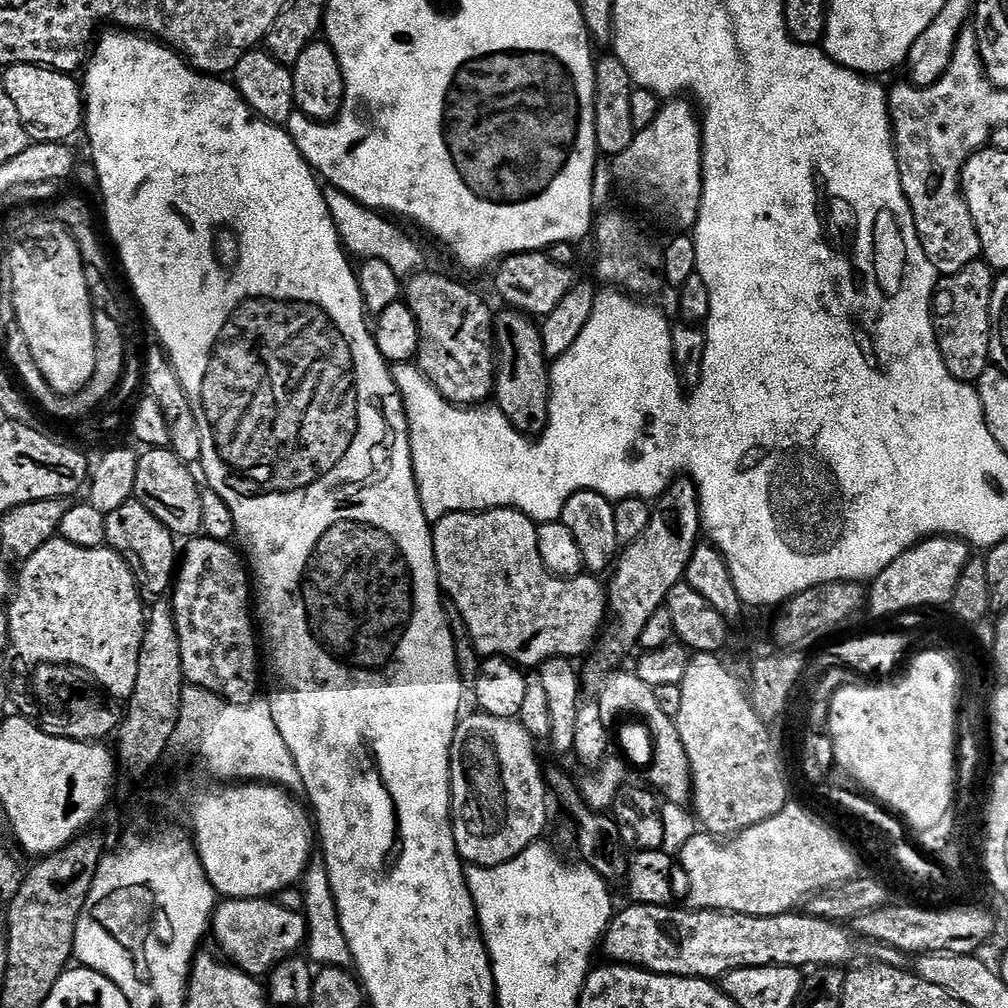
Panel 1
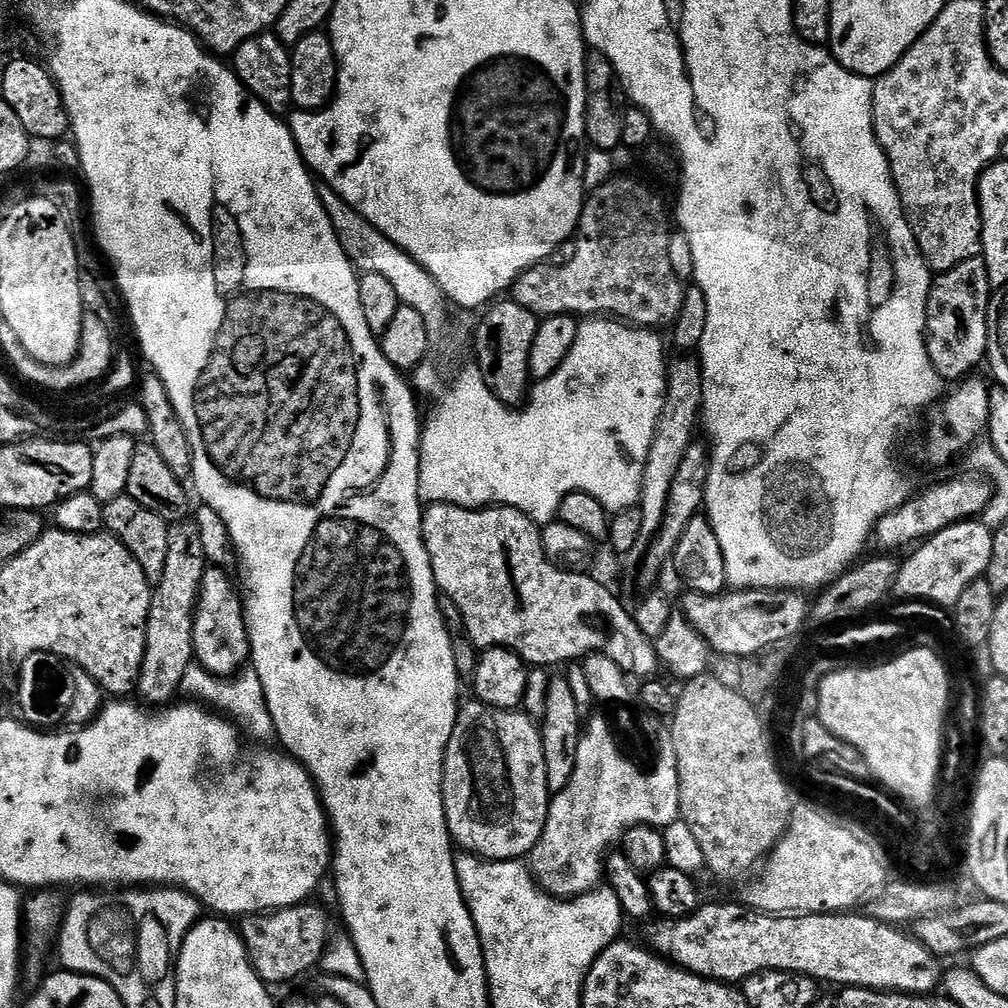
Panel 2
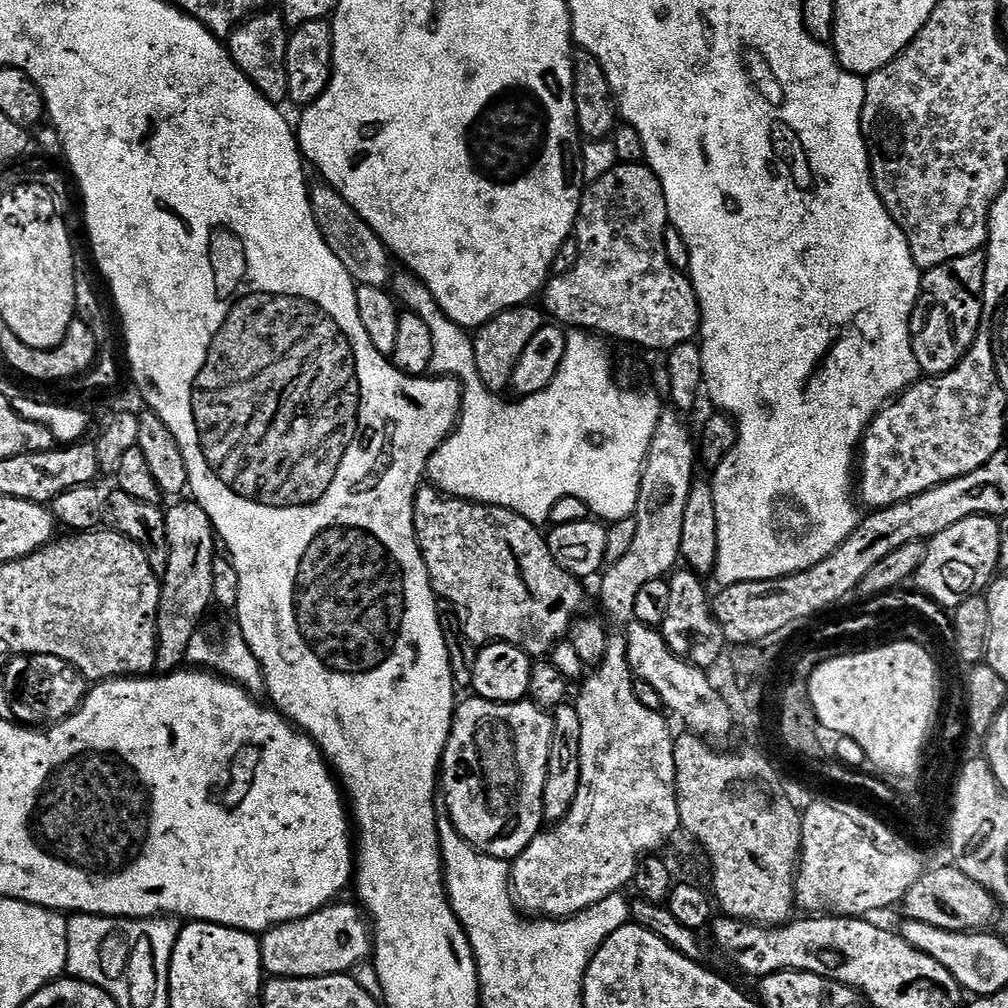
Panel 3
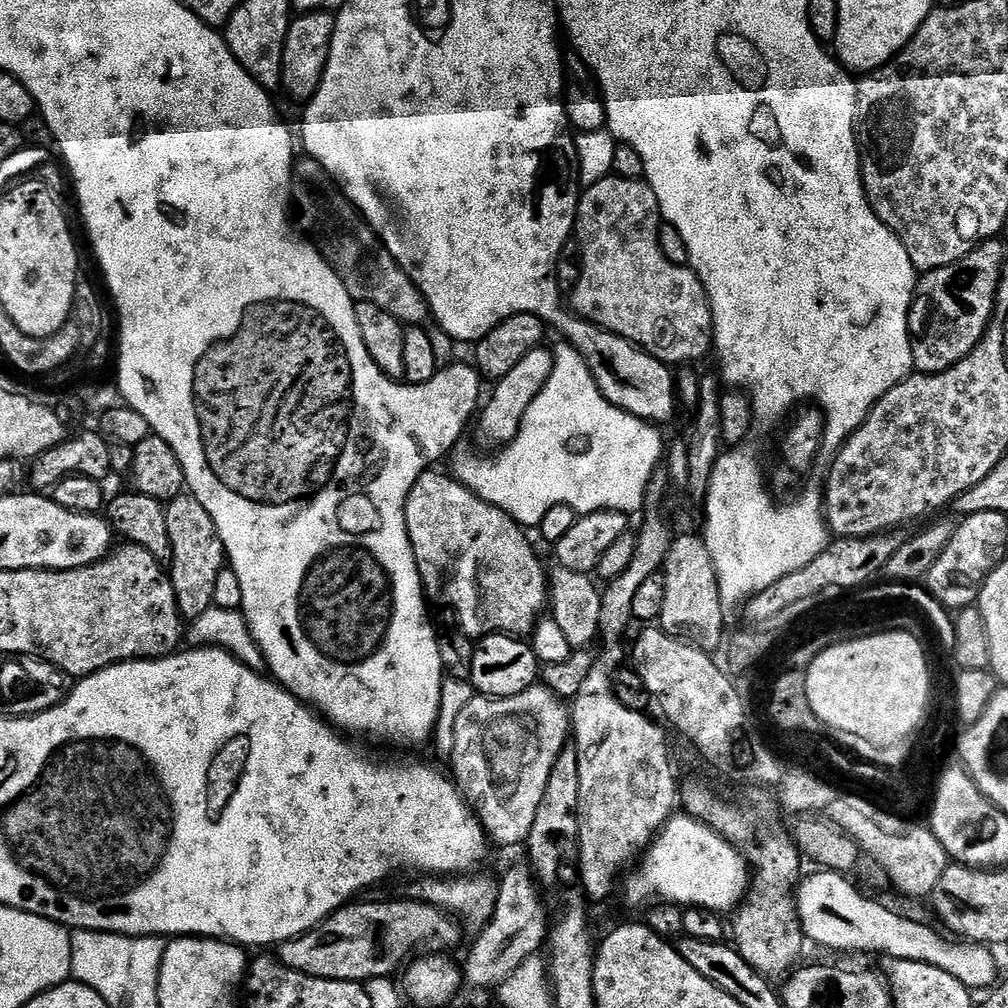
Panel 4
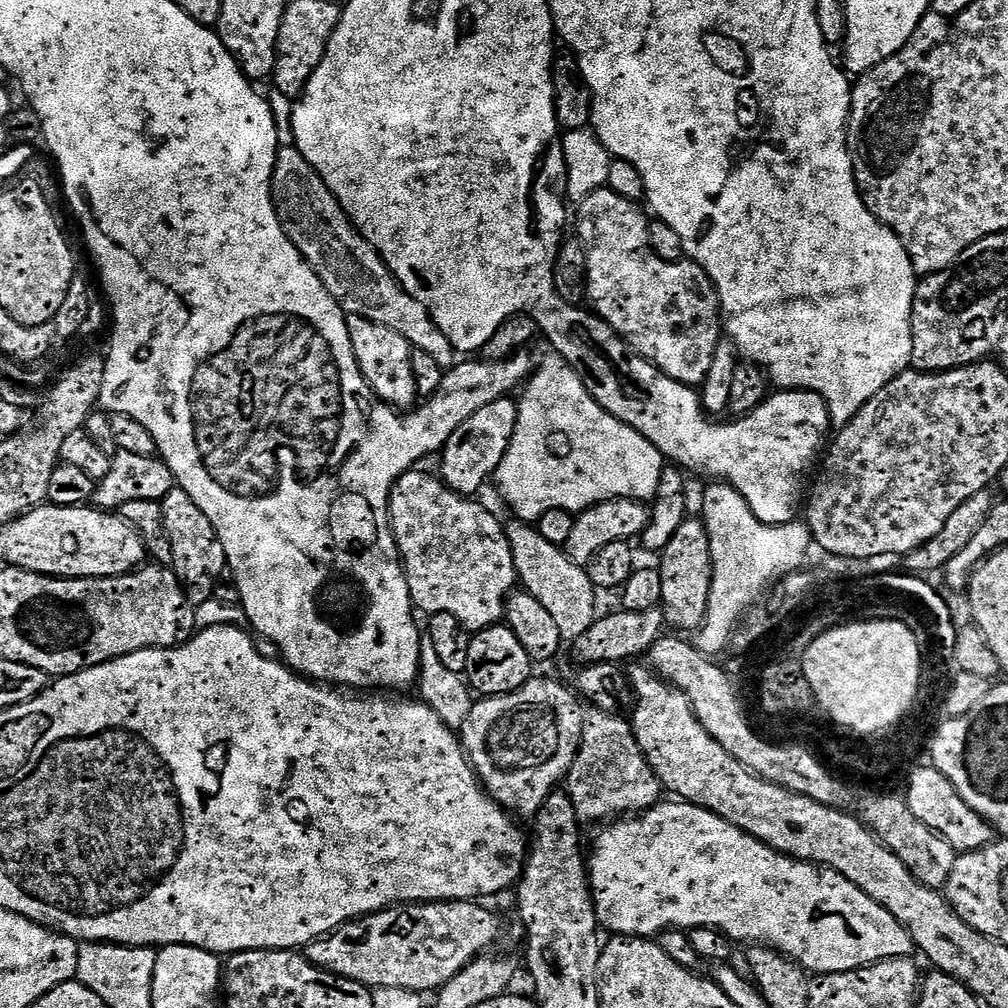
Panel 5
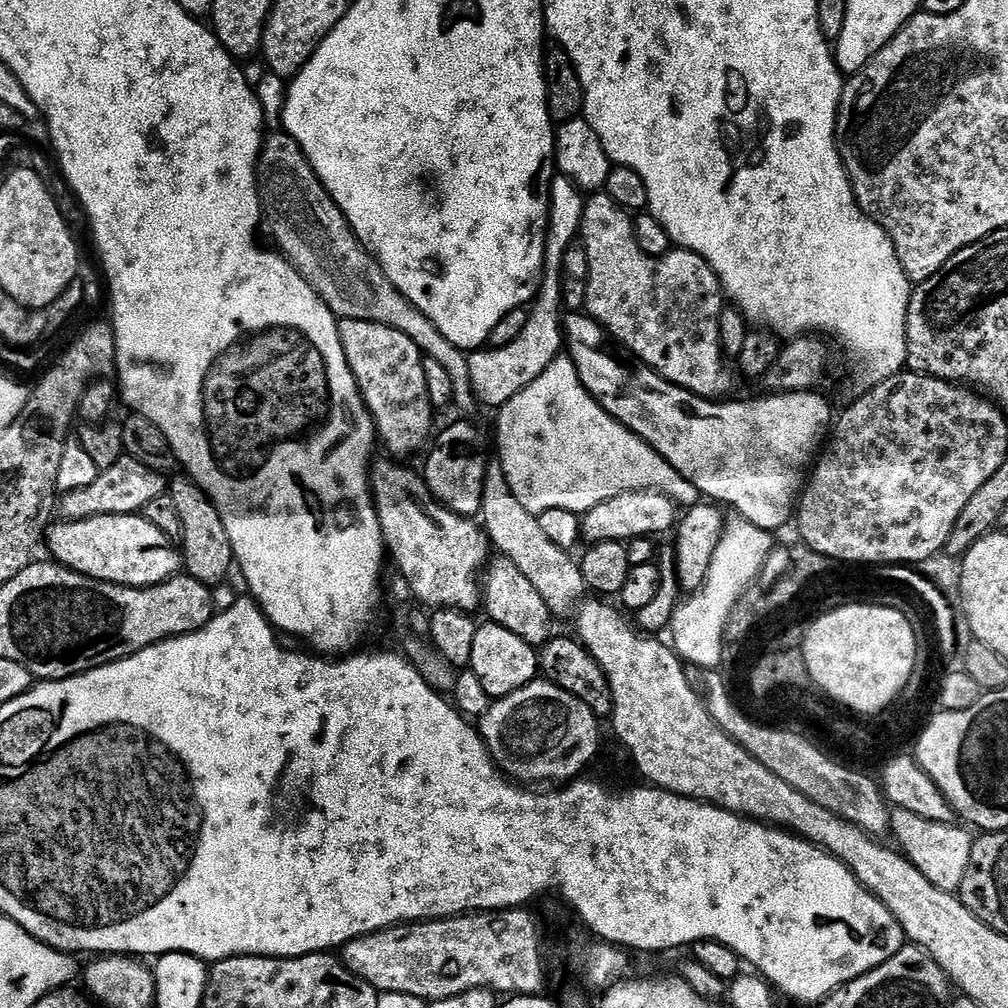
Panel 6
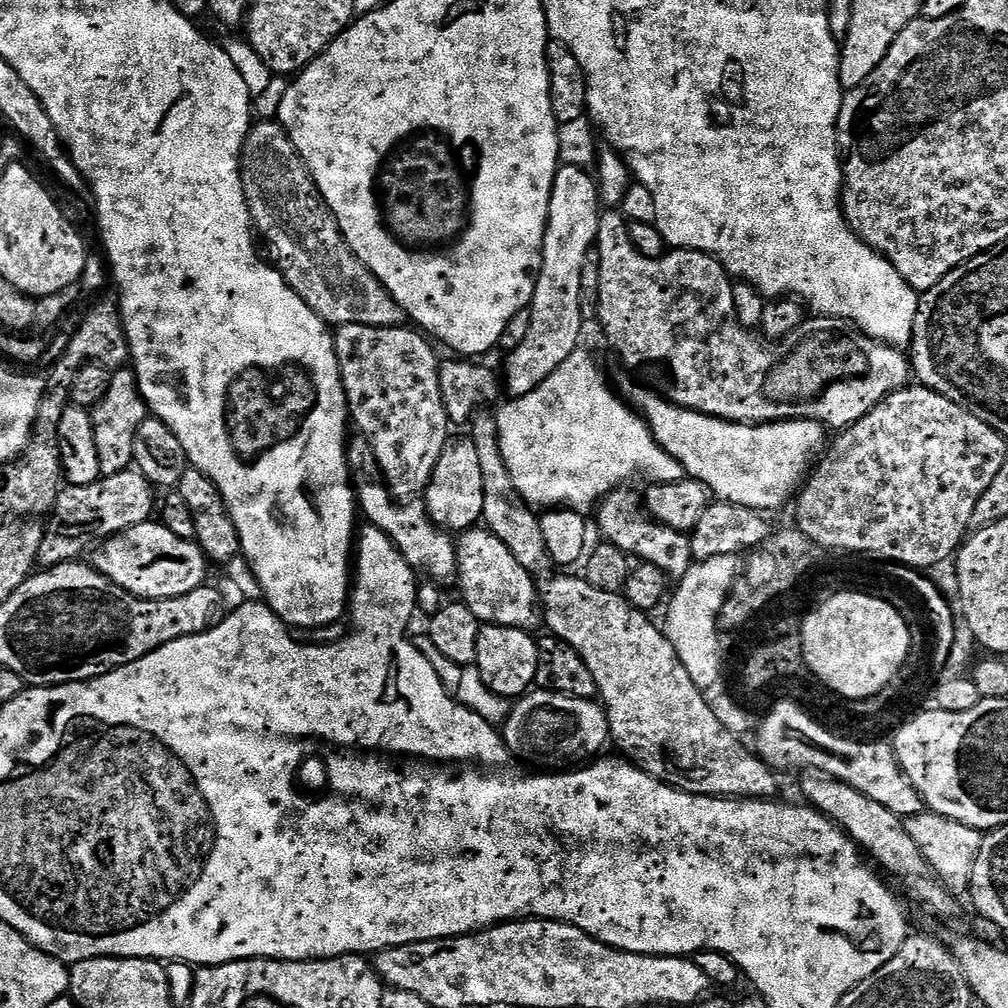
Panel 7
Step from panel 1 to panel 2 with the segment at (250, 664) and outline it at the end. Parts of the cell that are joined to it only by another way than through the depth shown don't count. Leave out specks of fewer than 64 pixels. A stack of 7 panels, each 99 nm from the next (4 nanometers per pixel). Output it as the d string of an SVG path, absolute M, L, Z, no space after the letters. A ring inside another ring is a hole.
M210 566L204 572L200 597L196 600L194 614L195 663L201 664L210 674L225 678L235 677L249 663L252 647L244 621L244 601L241 593L232 585L232 580L223 567Z

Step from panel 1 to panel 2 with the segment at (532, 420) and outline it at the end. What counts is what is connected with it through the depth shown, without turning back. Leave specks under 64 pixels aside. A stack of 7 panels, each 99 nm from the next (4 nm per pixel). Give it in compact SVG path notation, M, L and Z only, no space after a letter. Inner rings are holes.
M510 298L493 303L484 314L474 336L474 362L479 366L484 385L503 404L523 405L530 392L529 356L540 329L540 318Z

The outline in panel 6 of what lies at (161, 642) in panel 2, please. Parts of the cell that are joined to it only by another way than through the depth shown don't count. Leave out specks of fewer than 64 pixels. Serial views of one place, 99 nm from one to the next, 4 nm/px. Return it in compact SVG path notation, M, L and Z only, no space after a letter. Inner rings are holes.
M191 479L171 481L170 495L174 510L181 522L179 547L182 549L182 568L187 575L209 586L223 584L229 579L228 571L233 571L232 547L226 538L226 526L222 526L220 510L207 494Z

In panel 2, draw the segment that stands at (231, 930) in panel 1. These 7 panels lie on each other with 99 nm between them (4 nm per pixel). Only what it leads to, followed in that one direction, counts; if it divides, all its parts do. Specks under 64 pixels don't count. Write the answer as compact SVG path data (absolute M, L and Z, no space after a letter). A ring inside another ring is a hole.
M312 903L277 908L274 912L245 916L239 921L238 931L244 940L250 962L265 984L275 986L284 984L287 980L296 980L303 972L319 965L330 939L330 931L328 932L327 914Z

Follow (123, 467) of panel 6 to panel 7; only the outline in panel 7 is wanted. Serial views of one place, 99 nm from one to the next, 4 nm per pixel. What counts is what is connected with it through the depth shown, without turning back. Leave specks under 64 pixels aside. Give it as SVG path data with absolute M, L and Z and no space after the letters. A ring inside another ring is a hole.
M132 466L118 474L101 476L90 486L65 487L52 507L52 514L41 535L39 563L44 568L67 564L83 557L80 555L93 547L94 540L88 536L107 538L139 524L149 523L158 504L155 494L153 484Z

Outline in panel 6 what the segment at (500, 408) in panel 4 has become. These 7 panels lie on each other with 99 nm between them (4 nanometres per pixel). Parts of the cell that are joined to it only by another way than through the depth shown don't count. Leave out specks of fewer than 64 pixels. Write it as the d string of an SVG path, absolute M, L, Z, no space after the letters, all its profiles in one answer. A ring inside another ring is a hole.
M460 418L457 424L452 424L440 437L435 437L434 443L431 445L432 453L428 456L428 461L422 467L422 475L432 495L440 501L444 507L449 508L452 512L456 512L459 516L476 518L480 515L480 494L484 490L484 473L486 471L486 459L480 453L480 432L472 424L467 424L467 419Z

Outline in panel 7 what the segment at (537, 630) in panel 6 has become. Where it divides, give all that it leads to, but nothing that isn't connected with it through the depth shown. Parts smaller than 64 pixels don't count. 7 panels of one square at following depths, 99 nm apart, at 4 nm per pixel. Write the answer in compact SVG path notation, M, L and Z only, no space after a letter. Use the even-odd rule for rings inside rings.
M473 526L461 531L459 536L455 541L456 576L460 580L459 599L462 603L478 617L481 625L497 624L507 628L535 629L535 624L541 623L542 612L538 607L538 584L532 581L535 580L533 573L524 568L522 562L518 562L518 558L514 558L514 554L510 554L510 550L506 550L501 540L487 528Z

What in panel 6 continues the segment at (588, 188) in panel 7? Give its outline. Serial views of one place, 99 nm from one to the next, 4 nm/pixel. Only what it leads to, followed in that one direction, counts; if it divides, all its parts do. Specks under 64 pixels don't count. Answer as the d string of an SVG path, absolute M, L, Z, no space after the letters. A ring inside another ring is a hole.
M556 178L548 194L548 243L544 250L544 279L540 281L540 291L536 293L534 307L528 312L528 321L516 338L509 345L501 348L485 347L468 356L470 382L481 405L489 404L493 410L499 410L509 404L513 398L550 362L561 355L564 343L562 323L562 305L560 303L560 267L562 258L571 244L577 243L580 223L584 213L585 197L572 181Z

